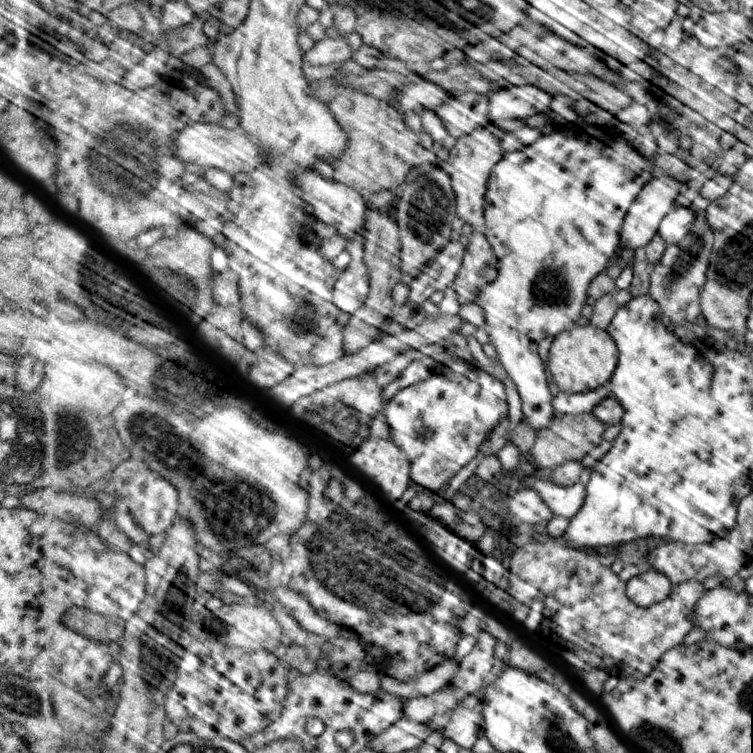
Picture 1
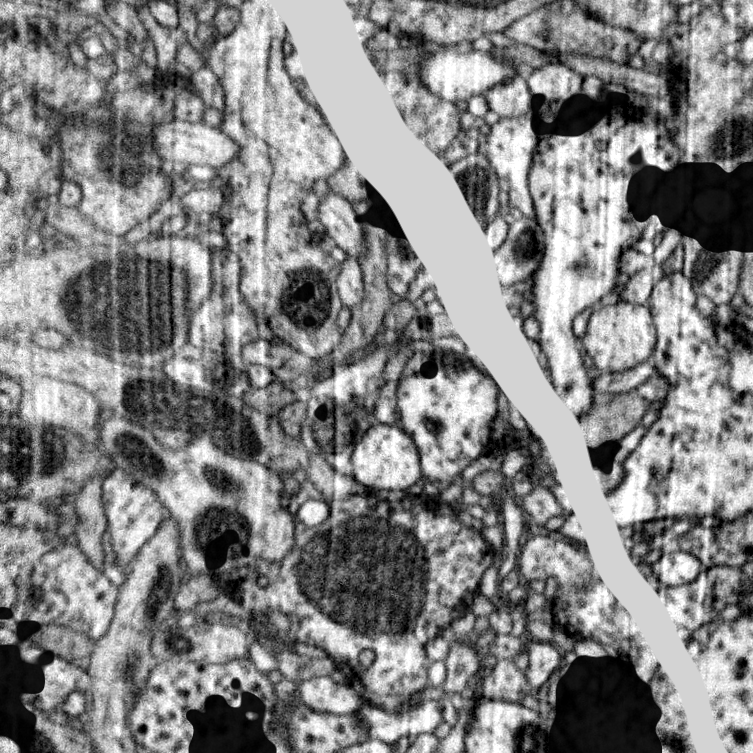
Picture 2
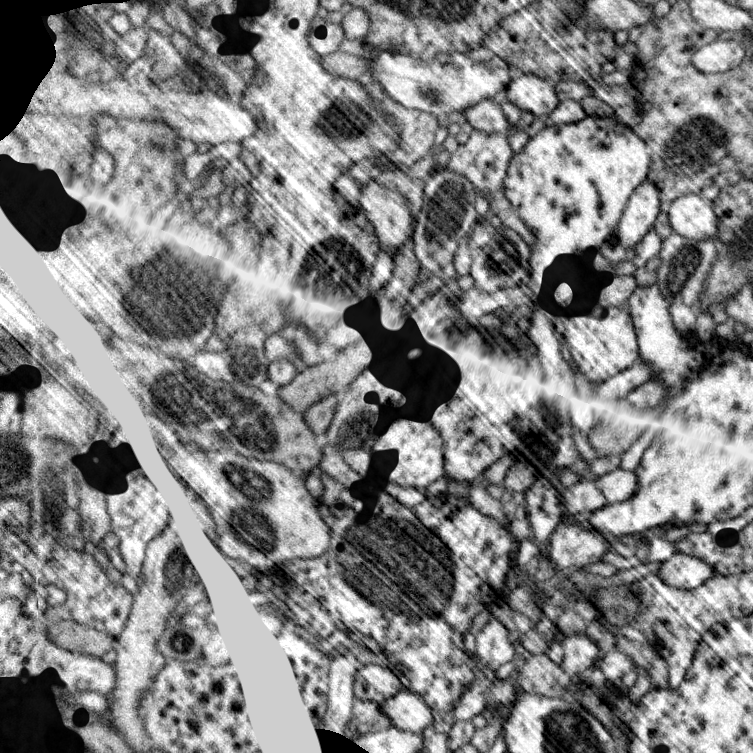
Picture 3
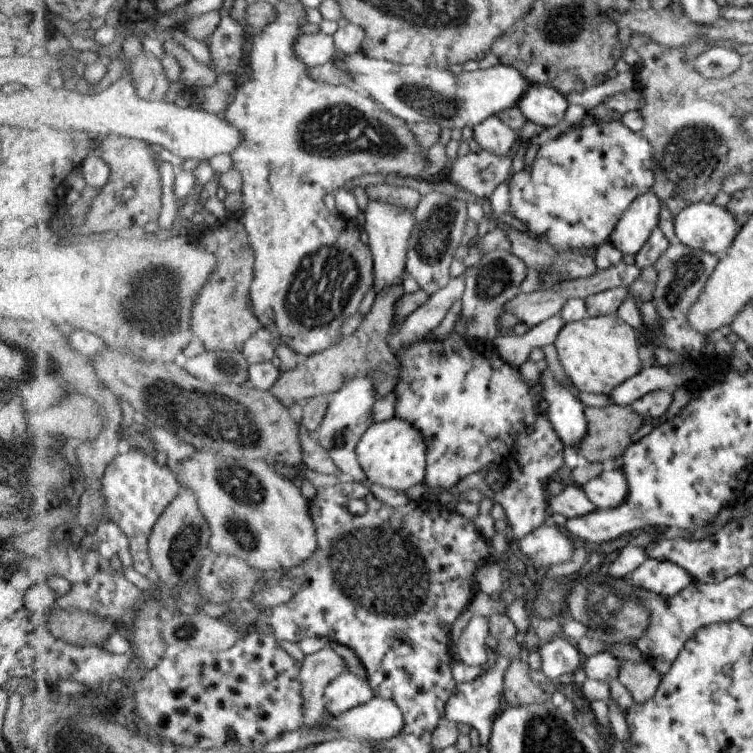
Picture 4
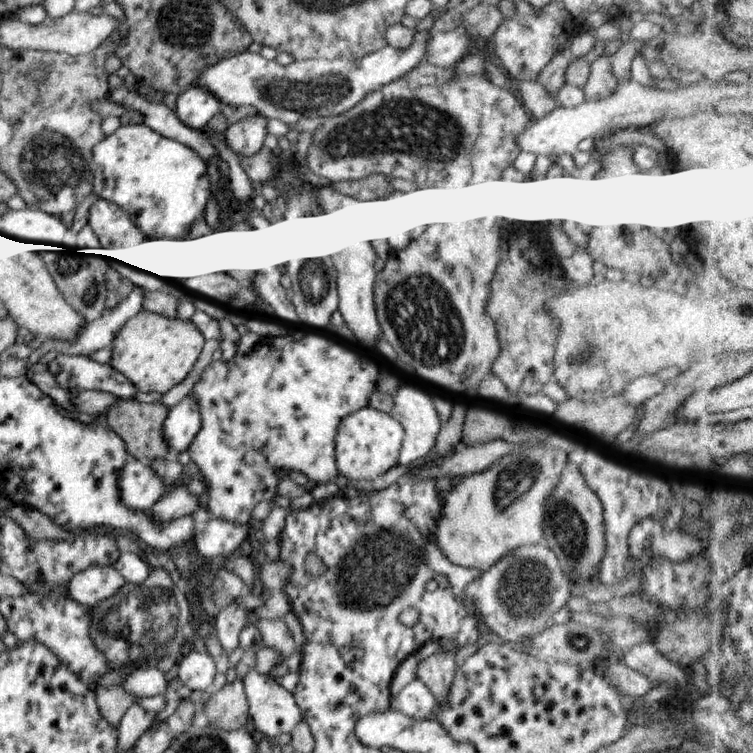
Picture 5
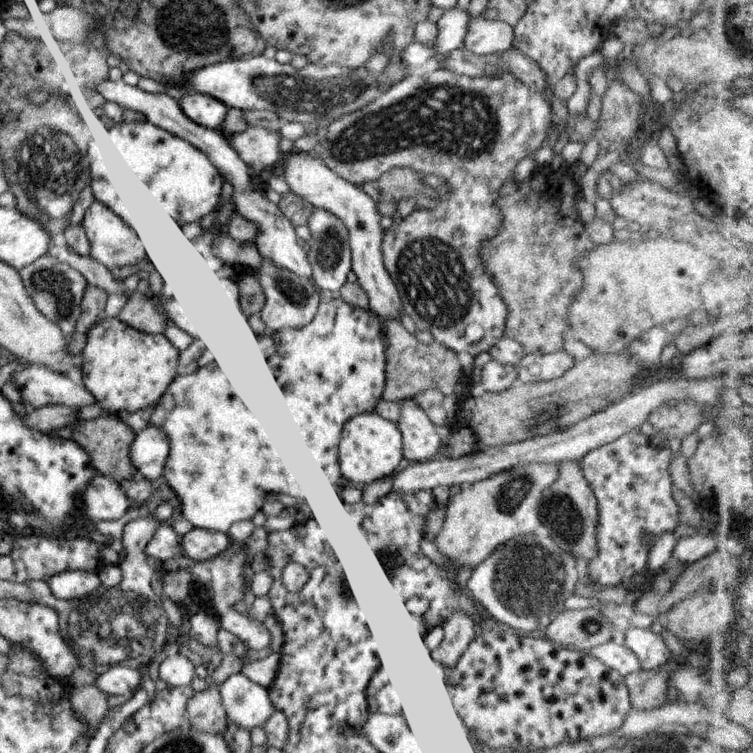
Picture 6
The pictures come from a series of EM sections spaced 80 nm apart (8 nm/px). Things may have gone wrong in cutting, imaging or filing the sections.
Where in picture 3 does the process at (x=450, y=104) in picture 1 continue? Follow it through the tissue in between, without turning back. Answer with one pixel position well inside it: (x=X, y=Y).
(x=490, y=117)

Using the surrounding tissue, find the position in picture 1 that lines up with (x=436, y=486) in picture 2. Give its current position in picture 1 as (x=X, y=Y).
(x=426, y=499)

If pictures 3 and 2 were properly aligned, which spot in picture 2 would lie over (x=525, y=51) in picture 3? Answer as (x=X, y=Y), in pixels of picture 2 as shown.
(x=557, y=41)

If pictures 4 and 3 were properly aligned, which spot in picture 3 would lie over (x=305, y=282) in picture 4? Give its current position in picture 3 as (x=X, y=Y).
(x=312, y=272)

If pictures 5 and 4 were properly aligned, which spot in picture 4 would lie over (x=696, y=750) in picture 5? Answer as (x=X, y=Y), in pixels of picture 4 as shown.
(x=59, y=730)

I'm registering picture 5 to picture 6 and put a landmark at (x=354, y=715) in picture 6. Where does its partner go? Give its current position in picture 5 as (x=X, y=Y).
(x=377, y=714)

